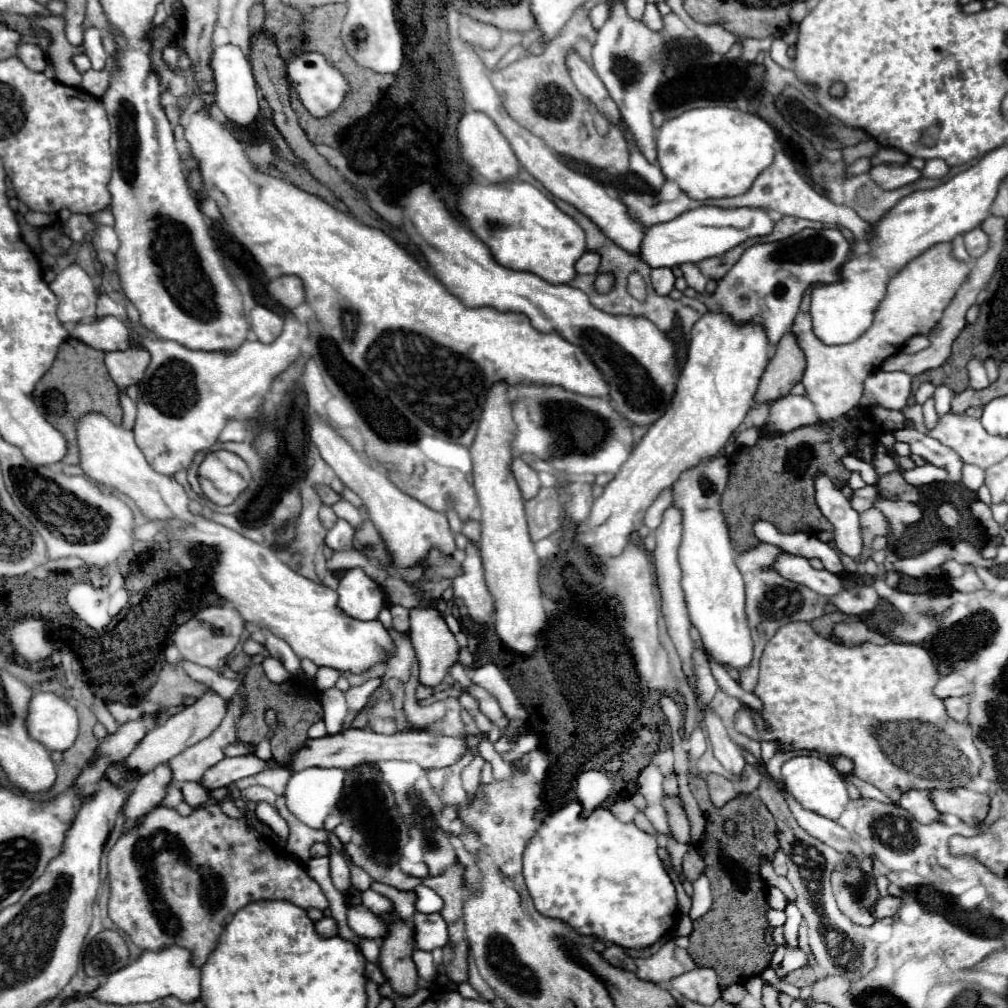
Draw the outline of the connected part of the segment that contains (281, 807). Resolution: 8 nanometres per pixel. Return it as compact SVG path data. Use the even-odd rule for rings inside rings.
M277 796L275 808L277 808L277 812L287 820L289 830L291 830L285 850L287 850L291 856L295 856L299 862L305 864L305 862L311 858L311 856L309 856L311 844L315 844L315 842L325 842L325 840L327 840L327 832L325 832L325 830L313 830L313 828L305 826L303 822L299 822L299 820L287 810L283 796Z

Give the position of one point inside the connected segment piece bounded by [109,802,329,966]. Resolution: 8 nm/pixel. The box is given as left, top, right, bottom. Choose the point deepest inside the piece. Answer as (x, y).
(175, 881)

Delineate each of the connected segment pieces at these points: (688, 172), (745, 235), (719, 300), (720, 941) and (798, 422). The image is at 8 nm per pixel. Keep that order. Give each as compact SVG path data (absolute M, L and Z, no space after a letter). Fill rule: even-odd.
M697 108L697 110L687 110L681 116L667 120L661 126L661 132L657 136L657 160L661 164L665 178L677 182L681 190L695 200L737 196L737 194L745 194L751 188L753 180L765 168L771 166L775 154L773 148L775 142L777 142L775 128L755 114L741 112L735 108Z
M701 206L697 210L689 210L679 218L655 224L647 228L643 244L641 244L641 258L651 268L671 268L685 262L699 262L709 256L721 256L727 250L739 246L741 242L771 234L775 226L775 216L765 208L717 208L717 206Z
M837 228L829 230L801 230L799 234L771 244L755 244L743 252L739 262L719 280L713 296L697 294L691 288L685 296L701 300L709 310L731 314L737 322L755 322L765 328L771 346L791 330L795 314L799 312L803 292L815 282L835 282L839 268L849 254L849 242Z
M689 774L689 788L705 816L705 834L699 842L699 850L705 860L705 874L711 880L713 890L713 910L693 922L693 932L689 934L689 956L697 966L709 966L717 972L721 988L737 982L745 982L751 976L761 974L771 966L771 958L777 950L773 942L773 926L767 922L767 882L759 874L759 856L773 860L779 848L775 836L775 822L767 808L755 794L741 794L733 804L715 808L709 800L707 782L701 774ZM725 818L739 824L741 834L729 836L723 828Z
M783 396L771 404L771 416L769 420L779 428L779 432L791 432L801 426L815 426L825 424L815 414L815 406L807 396Z

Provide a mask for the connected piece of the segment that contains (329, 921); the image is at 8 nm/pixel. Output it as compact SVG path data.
M321 918L319 922L315 922L315 932L323 938L331 938L337 934L337 924L333 918Z

